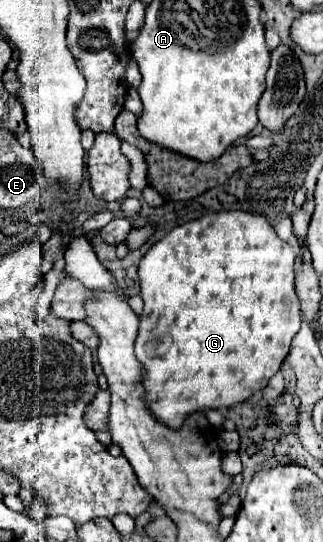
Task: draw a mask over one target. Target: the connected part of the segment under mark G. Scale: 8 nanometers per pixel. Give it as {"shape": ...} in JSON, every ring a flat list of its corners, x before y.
{"shape":[[217,211,207,213,199,219,181,223,173,227,161,241,157,241,147,255,139,263,139,287,141,297,145,301,141,323,139,323,139,337,135,341,137,359,145,369,145,399,151,407,153,415,157,419,163,419,169,427,181,427,183,419,193,411,205,411,205,409,229,409,247,397,251,397,255,391,261,391,267,381,279,371,285,355,291,349,291,341,297,335,301,327,301,309,299,309,299,297,295,293,295,251,289,243,281,241,273,227,265,221,261,215,249,215,245,211]]}

